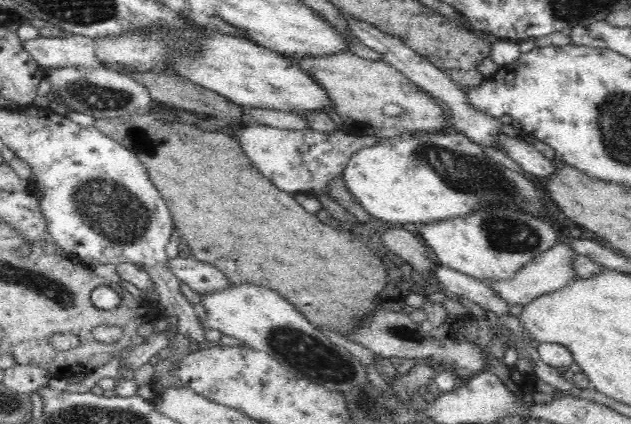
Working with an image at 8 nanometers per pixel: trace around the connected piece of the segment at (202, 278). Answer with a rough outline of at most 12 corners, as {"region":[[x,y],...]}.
{"region":[[193,256],[168,258],[181,283],[201,297],[233,285],[216,266]]}

